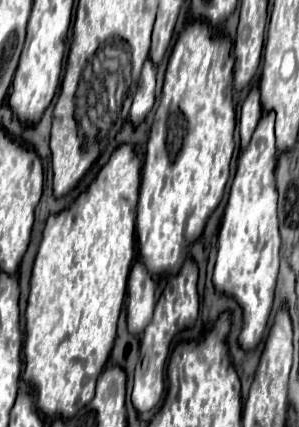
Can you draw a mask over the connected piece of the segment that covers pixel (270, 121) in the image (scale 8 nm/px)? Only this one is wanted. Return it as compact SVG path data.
M265 112L259 126L237 160L237 174L229 192L225 216L219 228L217 264L213 272L213 284L217 292L229 294L243 308L243 330L239 334L239 346L243 350L255 350L265 334L269 314L275 298L275 284L279 274L279 220L277 220L277 190L275 190L275 116Z

